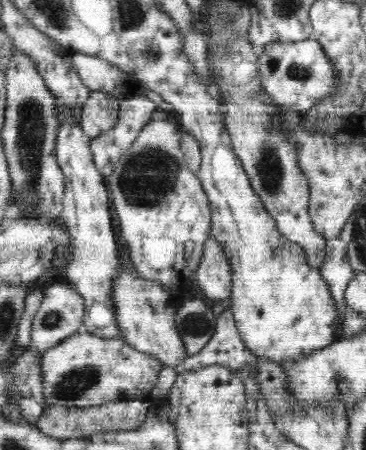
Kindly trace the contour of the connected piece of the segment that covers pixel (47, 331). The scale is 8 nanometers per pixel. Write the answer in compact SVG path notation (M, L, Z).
M53 282L43 291L42 302L32 321L31 343L28 348L42 354L73 334L79 333L80 330L83 330L84 313L83 296L69 283Z

